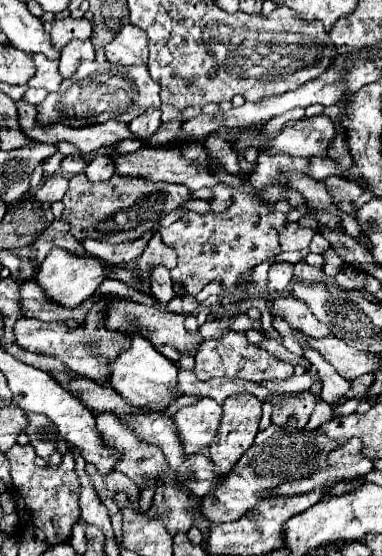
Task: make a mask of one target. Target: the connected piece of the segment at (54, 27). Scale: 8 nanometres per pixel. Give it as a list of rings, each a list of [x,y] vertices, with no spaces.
[[[64,18],[64,20],[52,20],[44,24],[44,30],[52,36],[52,44],[56,50],[62,50],[70,40],[78,38],[78,40],[86,40],[92,34],[92,24],[82,18],[82,20],[74,20],[74,18]]]

